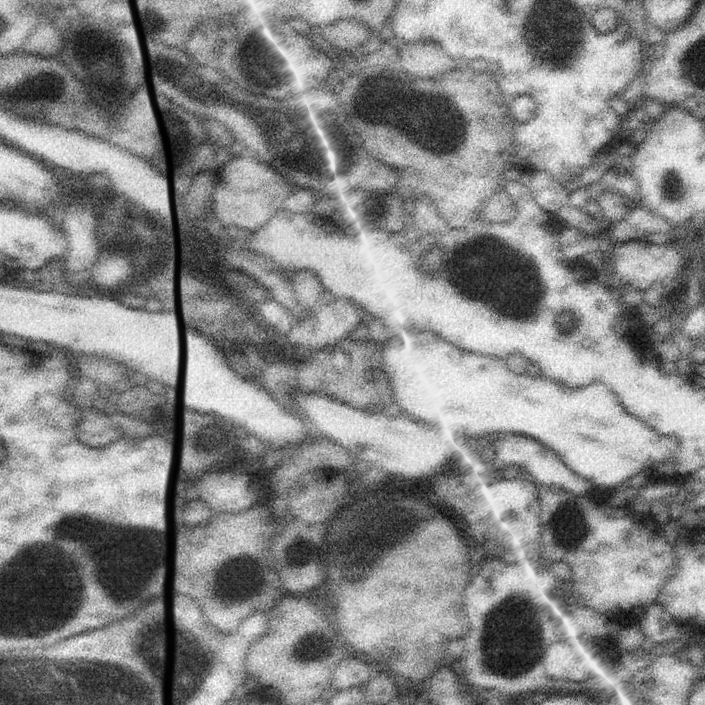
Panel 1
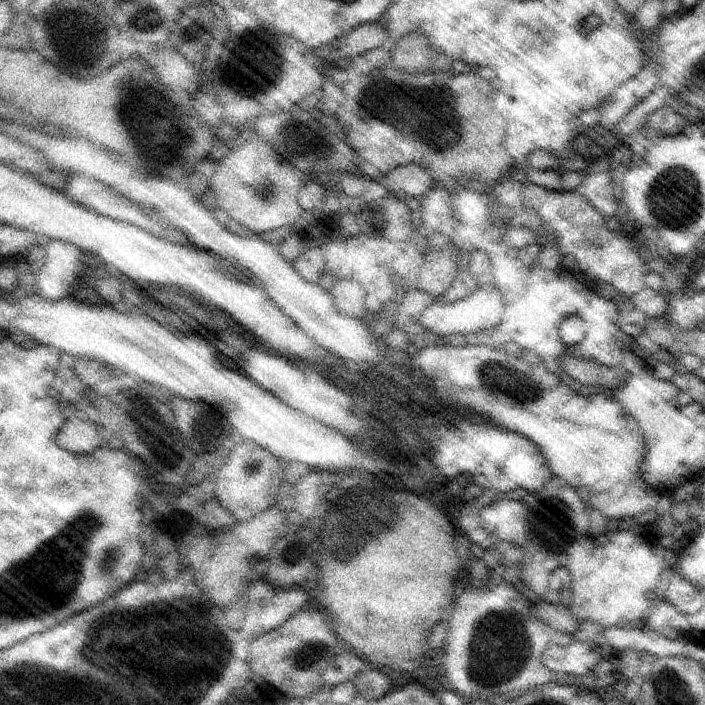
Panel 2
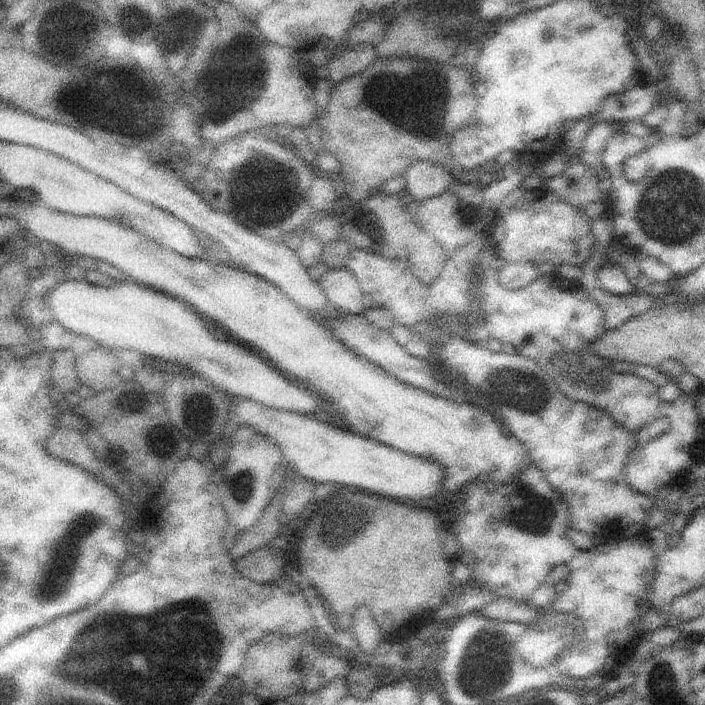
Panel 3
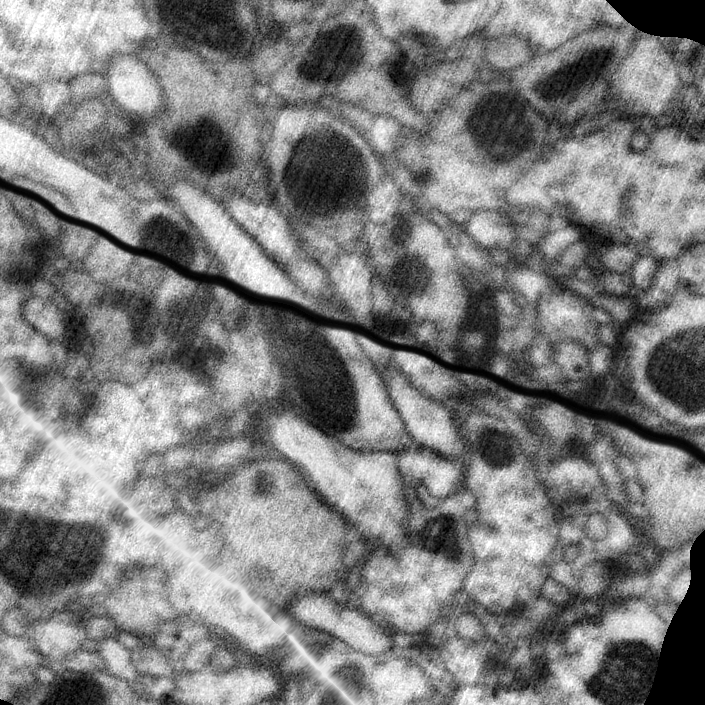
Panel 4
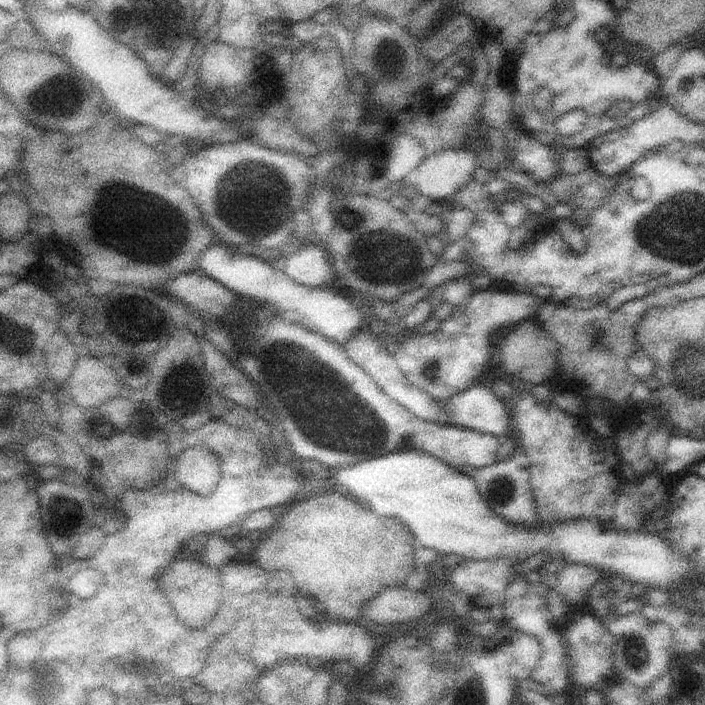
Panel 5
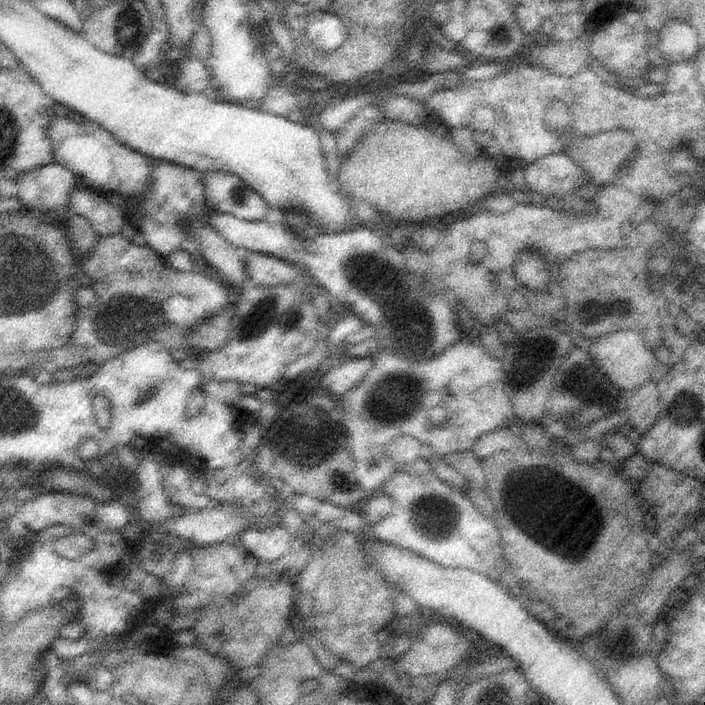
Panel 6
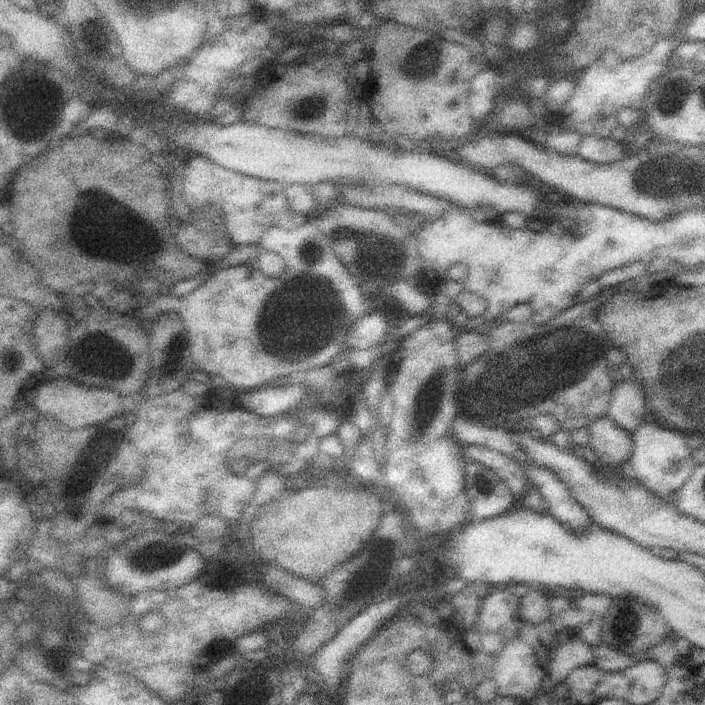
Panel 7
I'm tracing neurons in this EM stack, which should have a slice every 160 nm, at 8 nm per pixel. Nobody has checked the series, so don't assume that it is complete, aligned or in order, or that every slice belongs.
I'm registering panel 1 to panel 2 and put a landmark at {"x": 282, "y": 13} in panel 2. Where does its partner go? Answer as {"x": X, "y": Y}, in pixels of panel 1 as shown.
{"x": 272, "y": 10}

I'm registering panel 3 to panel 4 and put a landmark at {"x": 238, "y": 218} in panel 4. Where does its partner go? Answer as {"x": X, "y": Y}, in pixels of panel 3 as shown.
{"x": 198, "y": 265}

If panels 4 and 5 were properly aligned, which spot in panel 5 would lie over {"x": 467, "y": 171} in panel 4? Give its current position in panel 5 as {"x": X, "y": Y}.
{"x": 390, "y": 136}

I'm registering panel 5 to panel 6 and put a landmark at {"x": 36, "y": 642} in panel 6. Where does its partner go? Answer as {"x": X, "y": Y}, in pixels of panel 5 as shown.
{"x": 616, "y": 14}

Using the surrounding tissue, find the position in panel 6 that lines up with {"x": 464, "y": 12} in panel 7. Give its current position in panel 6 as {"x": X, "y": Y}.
{"x": 186, "y": 670}

